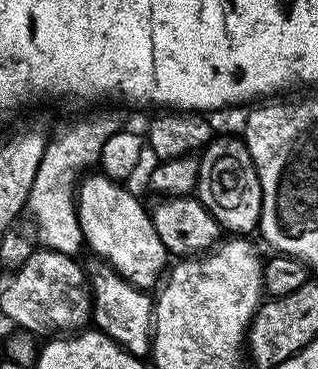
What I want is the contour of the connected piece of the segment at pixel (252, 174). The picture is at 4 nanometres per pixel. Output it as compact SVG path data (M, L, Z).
M216 137L202 151L199 158L199 180L197 183L199 203L219 221L224 231L235 236L247 236L258 231L259 217L263 207L263 193L259 173L251 163L249 148L242 137Z

